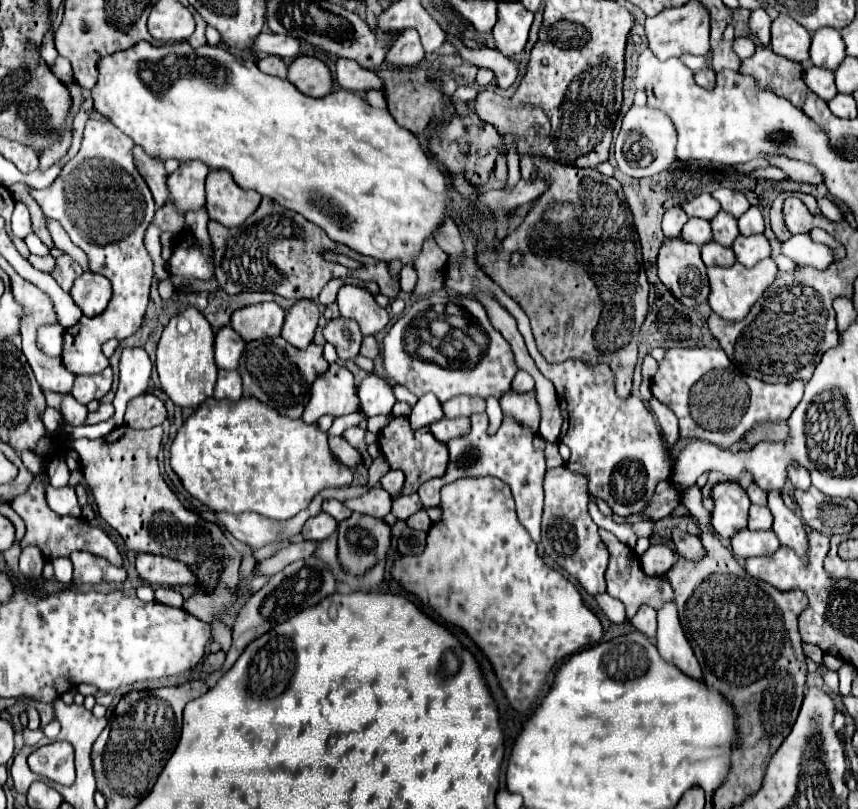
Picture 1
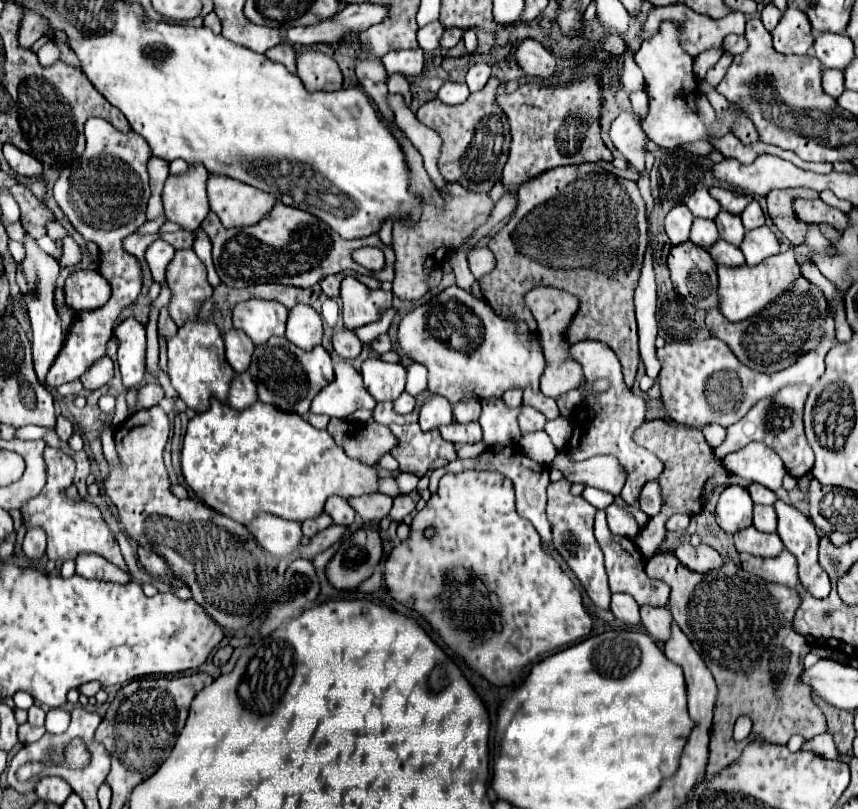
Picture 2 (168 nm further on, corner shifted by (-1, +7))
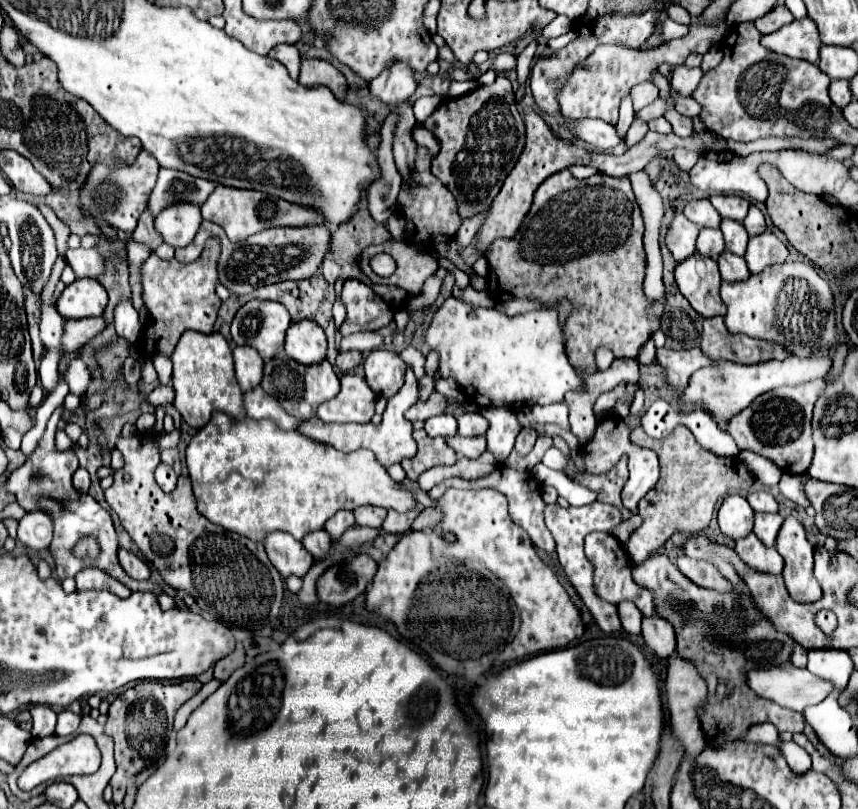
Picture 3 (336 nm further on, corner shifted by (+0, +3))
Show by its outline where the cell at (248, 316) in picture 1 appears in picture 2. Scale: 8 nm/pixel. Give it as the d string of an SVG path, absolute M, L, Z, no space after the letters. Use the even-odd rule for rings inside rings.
M248 299L234 307L232 317L236 329L244 331L254 341L254 345L262 345L274 335L284 335L288 309L278 301Z

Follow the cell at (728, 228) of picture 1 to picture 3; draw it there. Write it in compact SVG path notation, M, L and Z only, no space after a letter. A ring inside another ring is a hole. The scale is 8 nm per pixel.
M723 219L721 231L723 231L723 237L725 237L725 247L735 255L745 255L749 235L747 235L743 223L733 221L733 219Z

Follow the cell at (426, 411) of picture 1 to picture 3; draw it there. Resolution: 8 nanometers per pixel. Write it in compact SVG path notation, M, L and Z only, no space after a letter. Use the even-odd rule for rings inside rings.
M435 415L435 417L429 417L425 421L425 431L429 437L449 437L449 435L455 435L457 433L457 421L453 415Z

